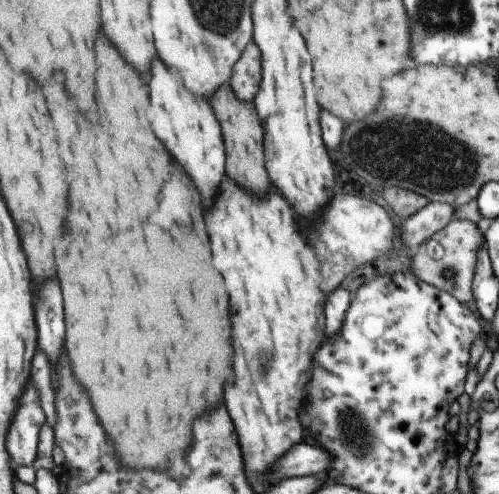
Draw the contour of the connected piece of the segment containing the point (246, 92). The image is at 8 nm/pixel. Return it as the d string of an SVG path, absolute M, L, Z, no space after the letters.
M249 42L249 50L241 54L232 70L231 91L243 102L253 100L259 86L259 50L253 42Z

